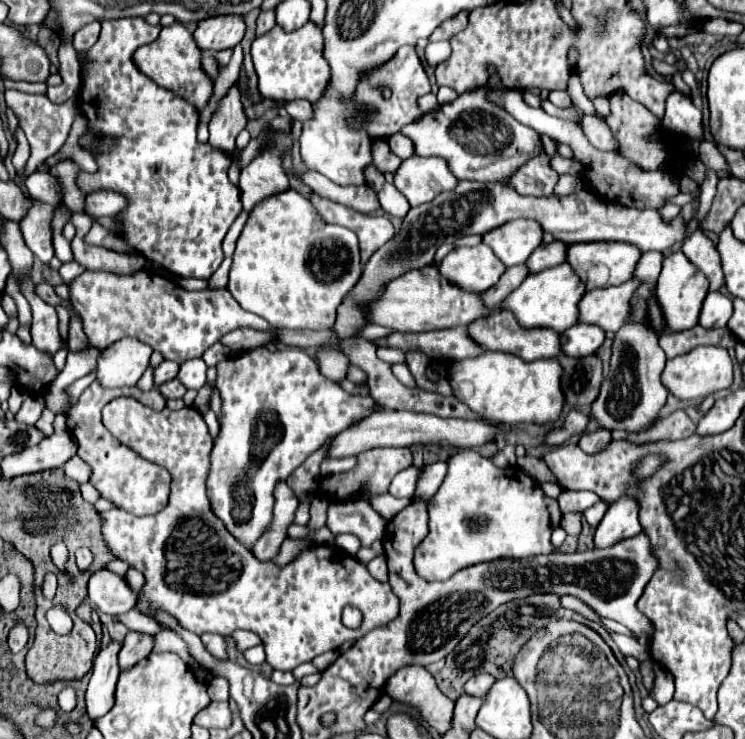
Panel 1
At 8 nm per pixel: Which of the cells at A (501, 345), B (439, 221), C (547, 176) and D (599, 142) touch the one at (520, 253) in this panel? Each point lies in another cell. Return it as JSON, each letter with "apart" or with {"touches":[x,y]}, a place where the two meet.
{"A":"apart","B":{"touches":[515,219]},"C":"apart","D":"apart"}

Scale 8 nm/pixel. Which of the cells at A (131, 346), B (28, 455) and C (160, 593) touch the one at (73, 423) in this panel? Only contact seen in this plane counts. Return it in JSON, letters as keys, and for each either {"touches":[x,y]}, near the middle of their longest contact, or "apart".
{"A":{"touches":[115,387]},"B":{"touches":[74,441]},"C":{"touches":[137,454]}}

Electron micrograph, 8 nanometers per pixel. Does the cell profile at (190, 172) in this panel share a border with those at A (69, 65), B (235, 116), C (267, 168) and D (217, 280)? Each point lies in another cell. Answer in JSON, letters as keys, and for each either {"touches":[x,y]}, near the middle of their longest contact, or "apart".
{"A":{"touches":[81,79]},"B":{"touches":[219,149]},"C":{"touches":[239,197]},"D":{"touches":[216,268]}}

